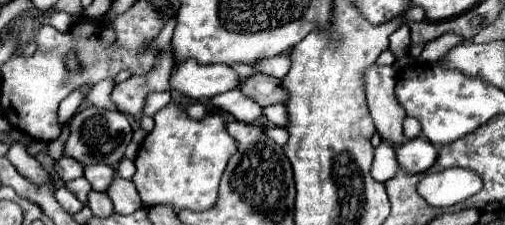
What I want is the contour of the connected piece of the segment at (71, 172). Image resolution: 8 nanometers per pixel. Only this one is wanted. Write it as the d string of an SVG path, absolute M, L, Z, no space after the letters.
M63 157L61 161L57 161L55 169L63 181L73 181L73 179L83 177L83 165L75 159L69 159L69 157Z

